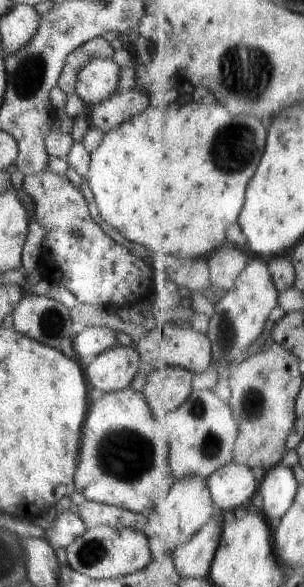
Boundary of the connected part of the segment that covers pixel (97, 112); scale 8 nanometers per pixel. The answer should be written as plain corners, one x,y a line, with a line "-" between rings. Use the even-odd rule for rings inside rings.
134,87
132,90
107,97
89,109
88,115
92,126
106,134
124,121
142,114
151,105
152,96

